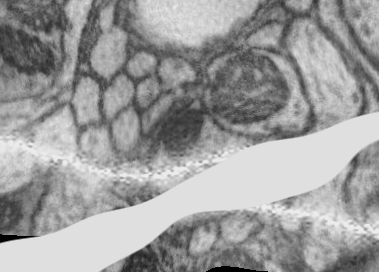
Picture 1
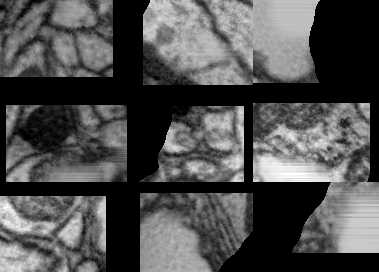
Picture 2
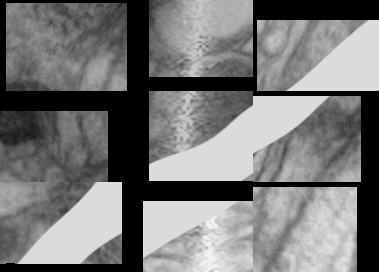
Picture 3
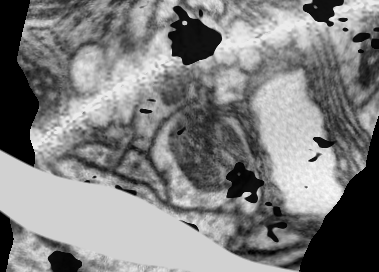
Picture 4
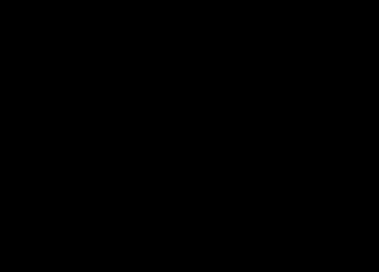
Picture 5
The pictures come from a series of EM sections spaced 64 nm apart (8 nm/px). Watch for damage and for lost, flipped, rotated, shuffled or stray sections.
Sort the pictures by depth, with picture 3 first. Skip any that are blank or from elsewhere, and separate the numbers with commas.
3, 2, 4, 1

